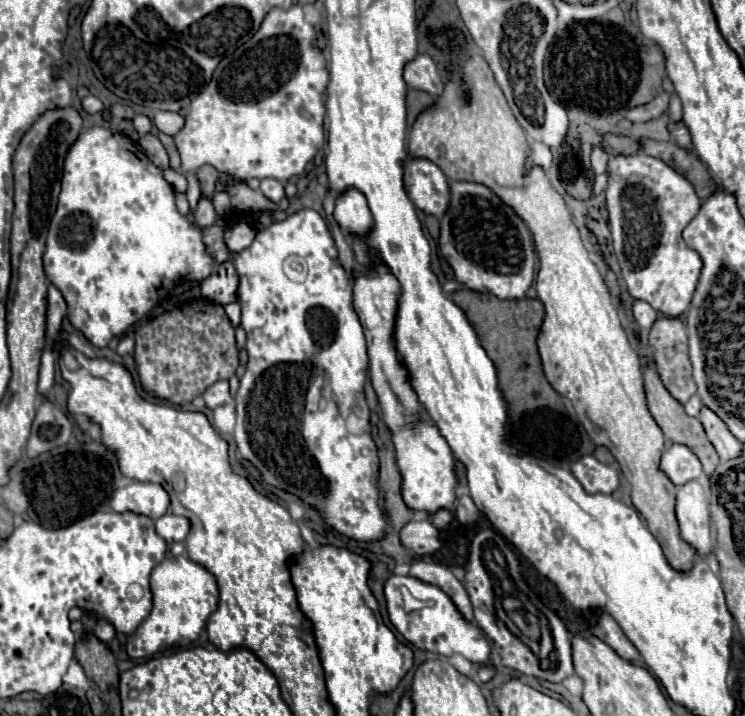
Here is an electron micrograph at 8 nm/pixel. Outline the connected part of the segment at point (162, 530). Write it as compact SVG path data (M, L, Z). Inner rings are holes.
M165 514L159 520L155 520L155 530L167 544L175 544L175 542L185 540L185 536L189 532L189 524L187 524L185 516Z

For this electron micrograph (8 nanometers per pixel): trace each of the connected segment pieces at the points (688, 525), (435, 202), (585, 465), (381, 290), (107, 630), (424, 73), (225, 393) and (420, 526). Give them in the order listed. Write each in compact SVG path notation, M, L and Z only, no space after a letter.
M701 482L683 484L677 488L677 520L681 538L695 548L697 556L711 556L715 548L715 540L711 538L711 524L709 524L709 508L707 496Z
M411 160L405 164L405 188L413 204L425 214L443 218L451 204L447 176L429 160Z
M583 456L569 468L587 494L613 494L621 486L619 472L601 464L595 456Z
M377 264L371 272L361 274L361 276L355 278L353 300L355 300L355 310L359 314L359 320L363 324L365 338L367 338L371 384L375 388L375 392L377 392L379 406L381 406L381 412L383 412L383 420L393 430L393 444L395 444L395 450L397 450L397 464L399 464L399 470L401 470L401 476L403 476L403 500L407 502L409 508L427 510L429 514L433 514L439 508L453 510L455 486L457 486L457 478L455 478L455 470L453 470L453 452L447 446L447 442L443 440L443 436L439 436L439 430L431 422L423 422L419 418L421 404L419 404L415 392L411 392L411 386L407 384L407 372L399 364L399 360L395 356L393 326L395 326L397 298L399 298L399 282L395 280L395 276L391 276L391 272L387 272L387 266L383 266L383 264Z
M99 620L99 624L95 626L95 636L101 640L101 642L111 642L113 640L113 636L115 636L115 628L109 624L109 622L105 622L105 620Z
M419 54L413 62L409 62L405 66L403 78L405 78L409 88L427 92L435 98L439 98L443 94L443 88L445 88L443 78L437 70L437 64L429 54Z
M227 380L215 382L213 386L209 386L209 388L203 392L203 398L205 398L207 408L217 408L217 406L221 406L221 404L227 404L227 402L231 400L229 382L227 382Z
M411 520L407 522L401 532L401 544L409 550L413 550L417 556L427 556L439 550L439 530L431 522L421 522L421 520Z

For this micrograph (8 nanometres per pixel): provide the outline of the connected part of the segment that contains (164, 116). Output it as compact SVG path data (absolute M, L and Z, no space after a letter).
M157 112L153 118L153 124L157 126L159 132L167 134L167 136L177 136L183 126L185 126L185 116L177 114L177 112Z

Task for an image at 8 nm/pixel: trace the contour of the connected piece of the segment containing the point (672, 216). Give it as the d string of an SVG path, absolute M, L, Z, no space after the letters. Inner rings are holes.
M641 152L633 156L615 156L607 164L607 172L609 228L631 298L649 302L667 318L685 314L691 308L691 298L703 268L701 256L691 250L681 236L701 208L693 184L663 160Z

